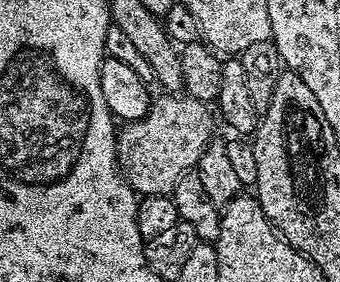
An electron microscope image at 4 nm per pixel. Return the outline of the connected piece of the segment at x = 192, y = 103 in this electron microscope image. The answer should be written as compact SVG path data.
M163 93L160 96L152 102L145 117L123 123L115 137L119 170L140 196L171 195L183 174L198 168L205 145L209 145L216 134L217 119L208 104L179 93Z

